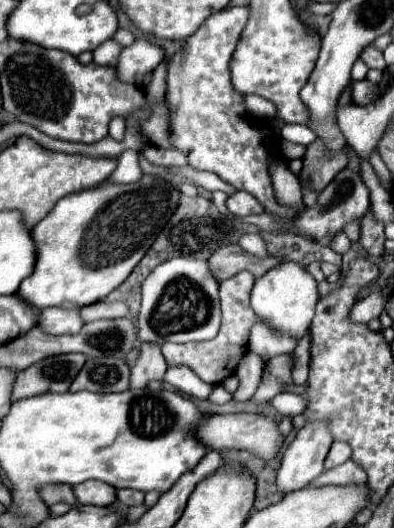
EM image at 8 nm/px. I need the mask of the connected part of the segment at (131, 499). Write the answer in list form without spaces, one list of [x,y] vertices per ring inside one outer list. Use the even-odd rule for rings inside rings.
[[[120,489],[118,491],[118,501],[124,503],[126,507],[142,505],[144,503],[144,493],[142,491],[132,491],[132,489]]]

